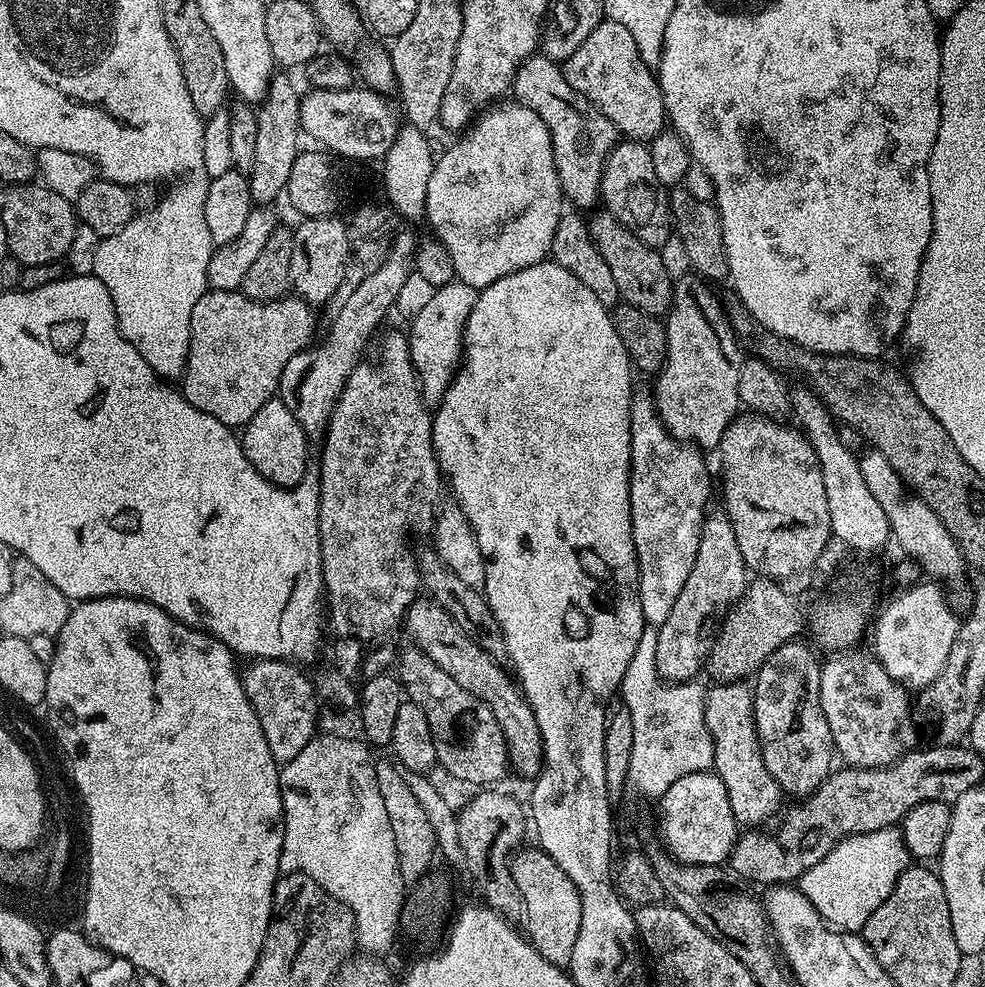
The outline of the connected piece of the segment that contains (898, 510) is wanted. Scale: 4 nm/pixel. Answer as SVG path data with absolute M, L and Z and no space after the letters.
M867 449L867 453L859 457L859 470L870 494L874 495L887 516L889 531L893 541L900 546L905 557L915 560L925 573L928 572L933 581L960 580L966 573L964 556L956 545L953 536L946 530L940 515L920 497L907 493L904 481L889 464L889 460L876 449Z

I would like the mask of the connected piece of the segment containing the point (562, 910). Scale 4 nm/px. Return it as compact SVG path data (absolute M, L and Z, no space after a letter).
M524 846L513 855L512 873L518 886L518 894L524 898L522 921L528 927L526 939L529 944L554 966L567 969L574 954L574 942L582 926L582 902L574 882L566 878L566 870L550 858L538 846Z

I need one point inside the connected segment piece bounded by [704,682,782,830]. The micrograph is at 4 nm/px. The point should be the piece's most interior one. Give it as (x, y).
(754, 796)

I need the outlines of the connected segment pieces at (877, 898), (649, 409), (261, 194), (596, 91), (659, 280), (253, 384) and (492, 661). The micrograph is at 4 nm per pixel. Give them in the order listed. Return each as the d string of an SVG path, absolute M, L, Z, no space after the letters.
M885 830L883 832L871 832L870 834L858 834L857 836L848 836L818 866L814 866L811 872L807 872L802 877L802 883L799 885L800 893L818 910L818 914L823 920L827 920L833 928L842 932L859 933L866 926L870 914L882 906L884 897L888 896L894 890L894 882L904 873L904 869L909 867L910 857L908 847L902 842L902 836L899 831Z
M640 390L633 391L630 422L632 473L628 475L628 481L632 537L640 575L638 598L642 602L645 625L658 626L666 622L678 594L682 594L682 586L686 586L686 578L690 578L690 570L694 570L694 558L698 556L698 538L702 534L706 509L709 507L707 504L708 495L712 492L712 480L708 477L708 464L704 461L705 453L695 446L685 446L681 441L673 440L671 434L664 429L664 424L656 413L655 399L649 393L647 396Z
M288 74L273 75L266 98L256 108L258 139L254 142L254 166L246 173L250 194L260 206L268 206L271 200L281 199L285 195L287 180L298 155L296 139L301 139L300 97Z
M607 18L601 20L598 26L594 26L594 30L590 30L590 38L586 38L586 42L582 42L582 46L578 46L578 50L574 50L574 54L563 61L562 67L566 82L570 82L570 86L574 86L574 90L578 90L578 94L585 96L595 108L602 110L602 114L614 122L621 137L651 142L660 132L665 131L666 113L657 73L648 68L646 62L642 62L642 54L638 54L638 46L626 31L626 26Z
M600 210L596 214L593 220L587 221L588 233L594 246L598 246L598 254L602 254L602 259L611 271L614 283L618 285L621 301L647 316L663 317L672 306L674 281L666 274L659 251L646 246L646 242L626 230L626 226L622 226L622 222L615 220L608 211Z
M240 290L204 292L190 314L183 396L227 428L236 430L248 424L264 403L277 395L286 362L313 343L316 316L312 312L313 305L295 294L262 301L251 300Z
M418 598L409 606L406 613L406 628L413 645L434 662L434 666L442 666L462 690L474 694L494 714L498 726L502 730L502 738L508 743L508 763L513 773L535 778L540 775L544 766L544 743L538 730L538 722L534 718L532 707L524 698L517 683L507 671L499 668L497 659L482 646L478 646L431 598Z

